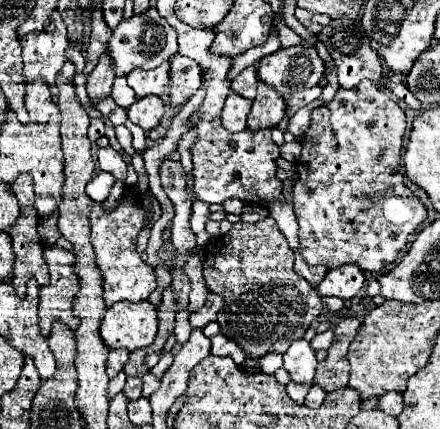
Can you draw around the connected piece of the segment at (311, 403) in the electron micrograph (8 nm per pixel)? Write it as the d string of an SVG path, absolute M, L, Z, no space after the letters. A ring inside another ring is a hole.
M312 385L308 395L306 395L306 399L304 399L304 405L310 407L310 409L316 409L316 407L322 405L324 397L326 397L326 391L322 391L318 385Z

